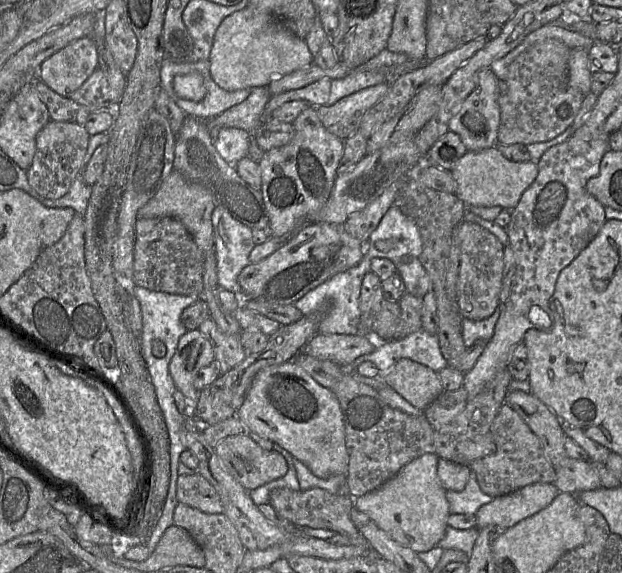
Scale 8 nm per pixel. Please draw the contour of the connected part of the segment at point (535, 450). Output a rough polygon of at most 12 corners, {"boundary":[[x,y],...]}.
{"boundary":[[504,403],[496,450],[470,464],[481,490],[503,496],[556,472],[539,438]]}

